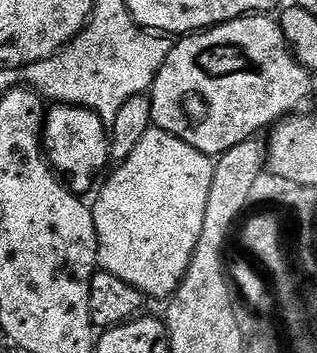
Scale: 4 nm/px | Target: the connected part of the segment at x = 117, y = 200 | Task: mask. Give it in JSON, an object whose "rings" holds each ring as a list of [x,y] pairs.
{"rings":[[[153,129],[138,141],[134,153],[115,168],[100,196],[91,204],[94,225],[98,233],[98,263],[114,277],[134,285],[145,295],[161,301],[167,300],[180,287],[192,260],[198,237],[202,237],[202,221],[206,221],[206,197],[214,181],[214,159],[198,153],[186,141],[170,133]]]}

